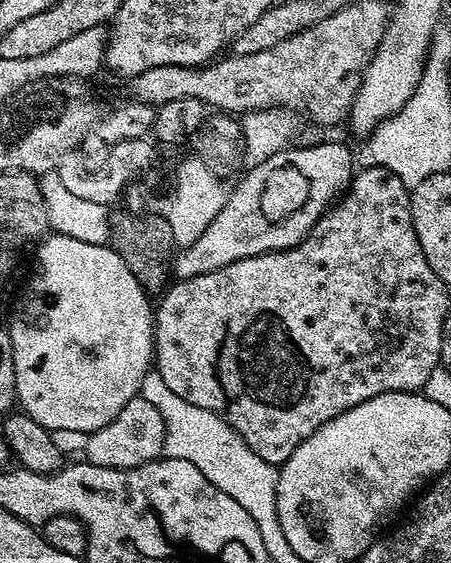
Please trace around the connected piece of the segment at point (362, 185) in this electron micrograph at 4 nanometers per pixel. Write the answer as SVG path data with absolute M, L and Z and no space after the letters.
M370 164L368 168L362 173L361 170L354 172L348 188L314 223L312 232L304 241L289 249L239 259L209 274L199 274L195 278L178 280L164 290L160 298L161 306L156 306L155 309L155 372L163 375L163 383L167 383L167 387L171 387L171 391L175 391L179 399L187 399L187 403L195 403L195 407L203 407L207 411L218 413L244 439L247 447L255 451L255 455L259 455L274 467L284 465L287 458L295 451L295 447L299 447L312 433L319 431L319 427L351 411L351 403L357 399L351 397L353 369L347 365L347 359L339 357L339 353L331 355L331 337L337 337L337 345L339 345L341 327L345 327L345 331L349 327L355 327L355 299L387 299L387 275L430 273L427 271L427 261L423 261L423 247L419 247L419 235L415 235L415 223L411 223L410 186L405 185L403 179L399 179L399 175L383 168L382 165Z

